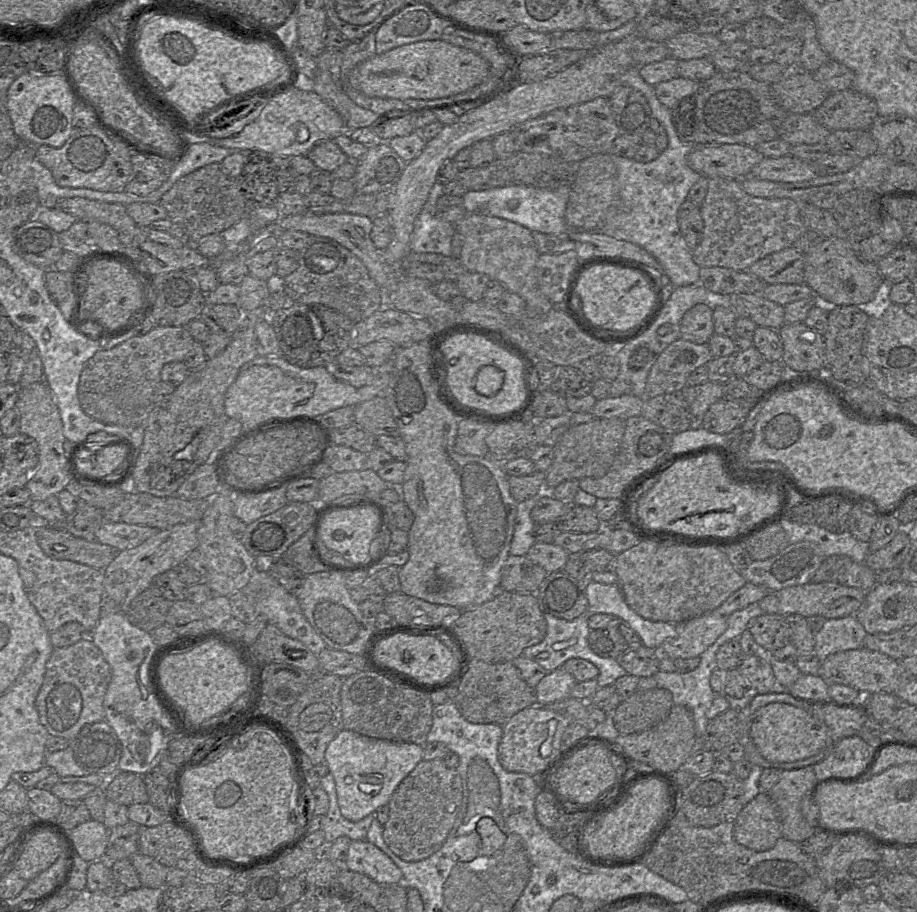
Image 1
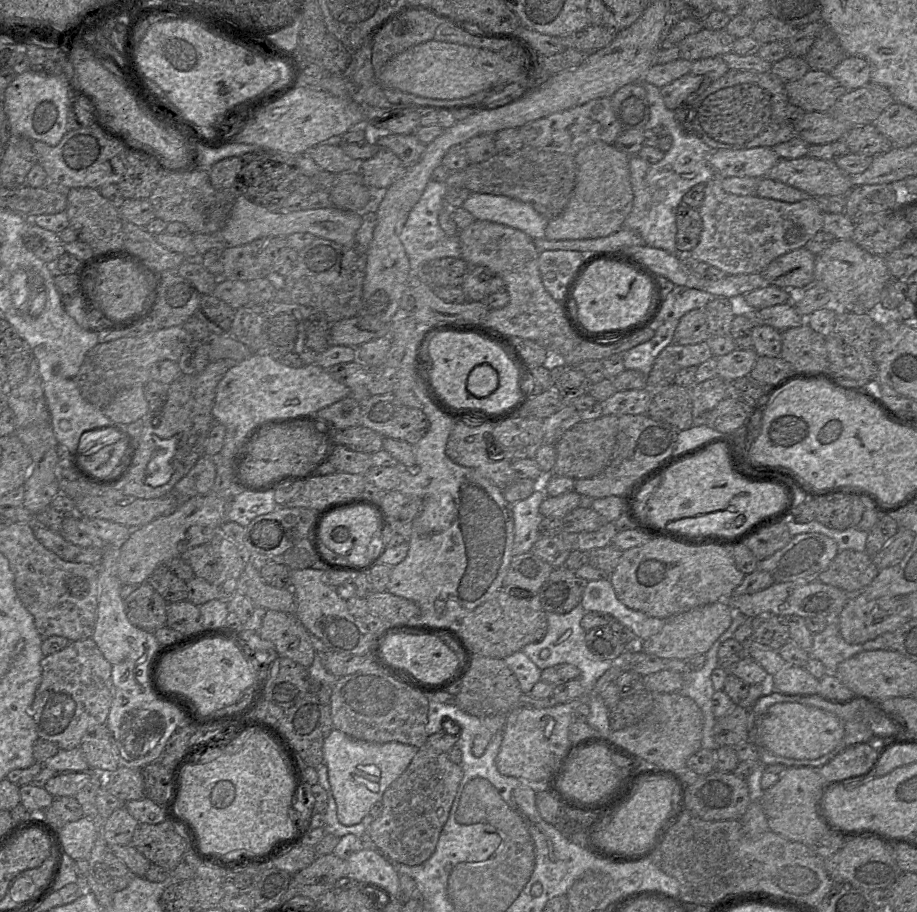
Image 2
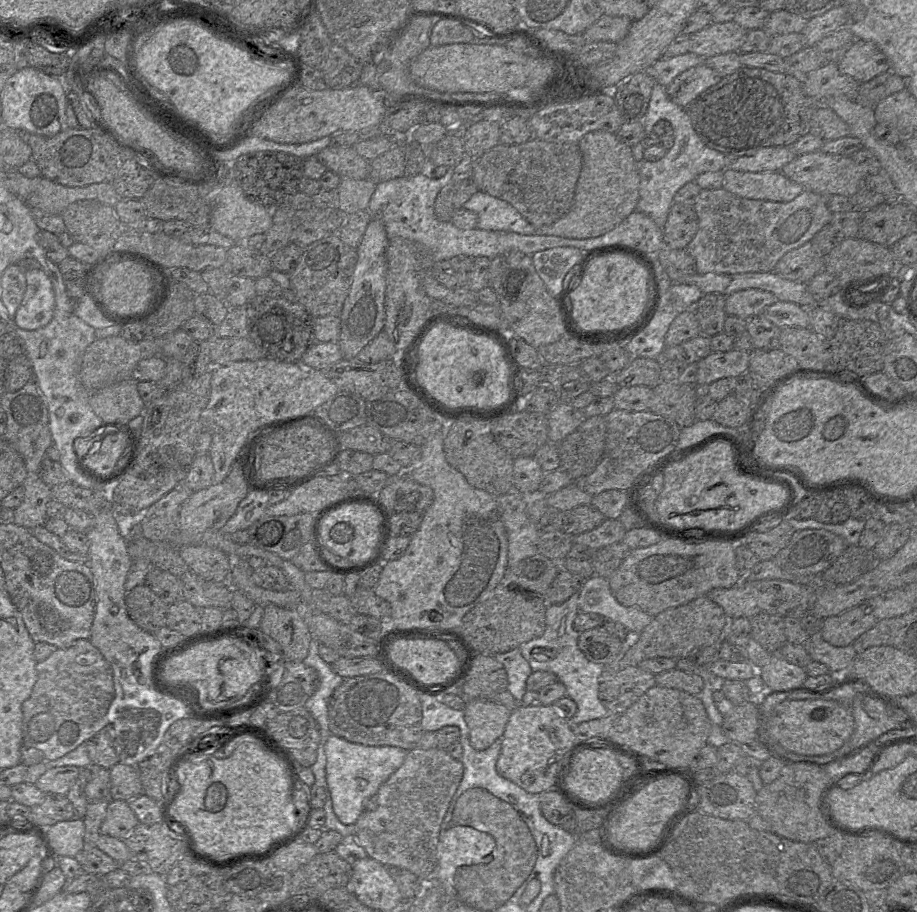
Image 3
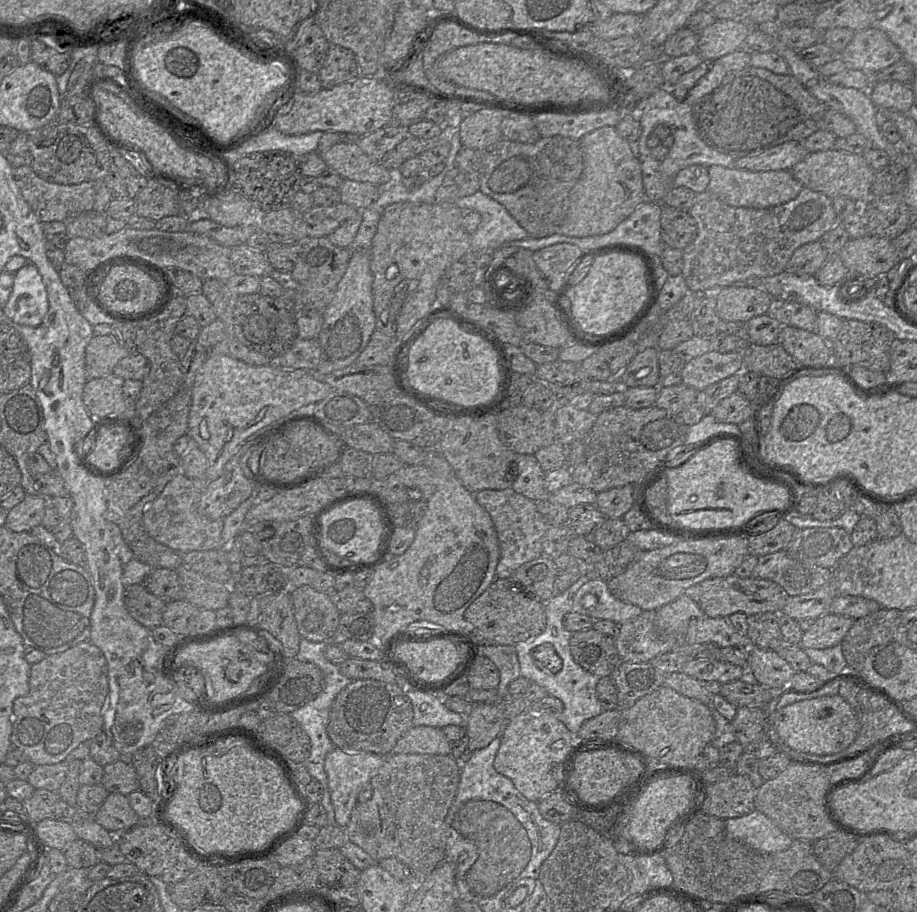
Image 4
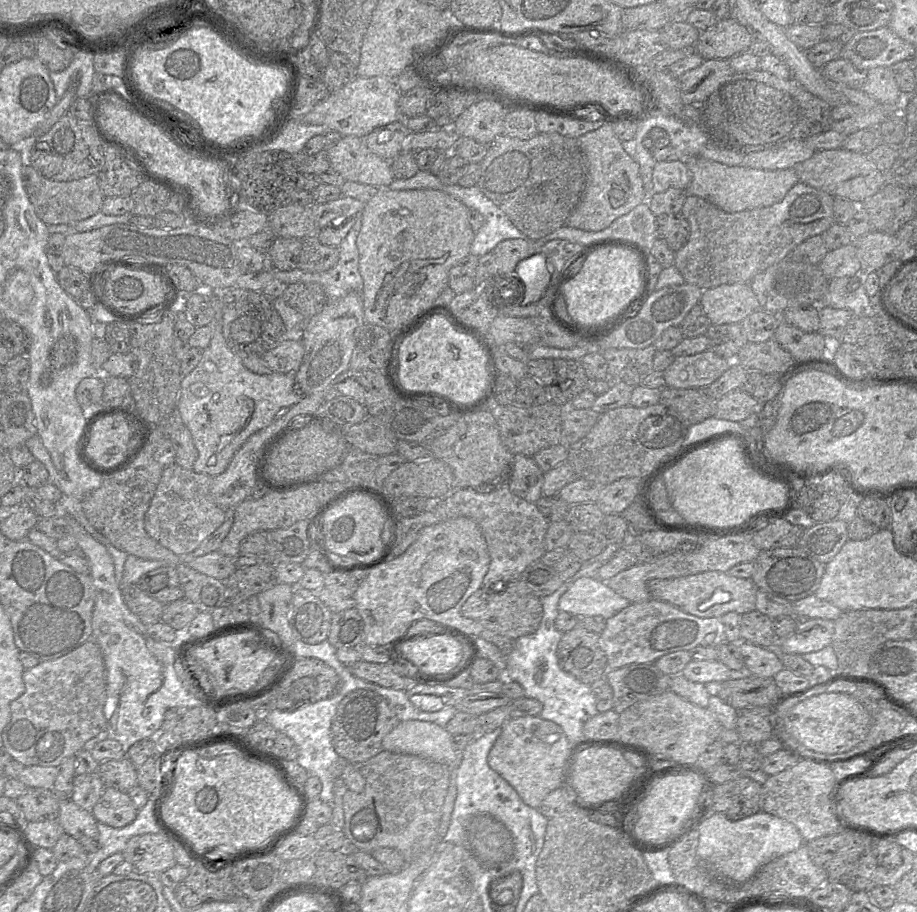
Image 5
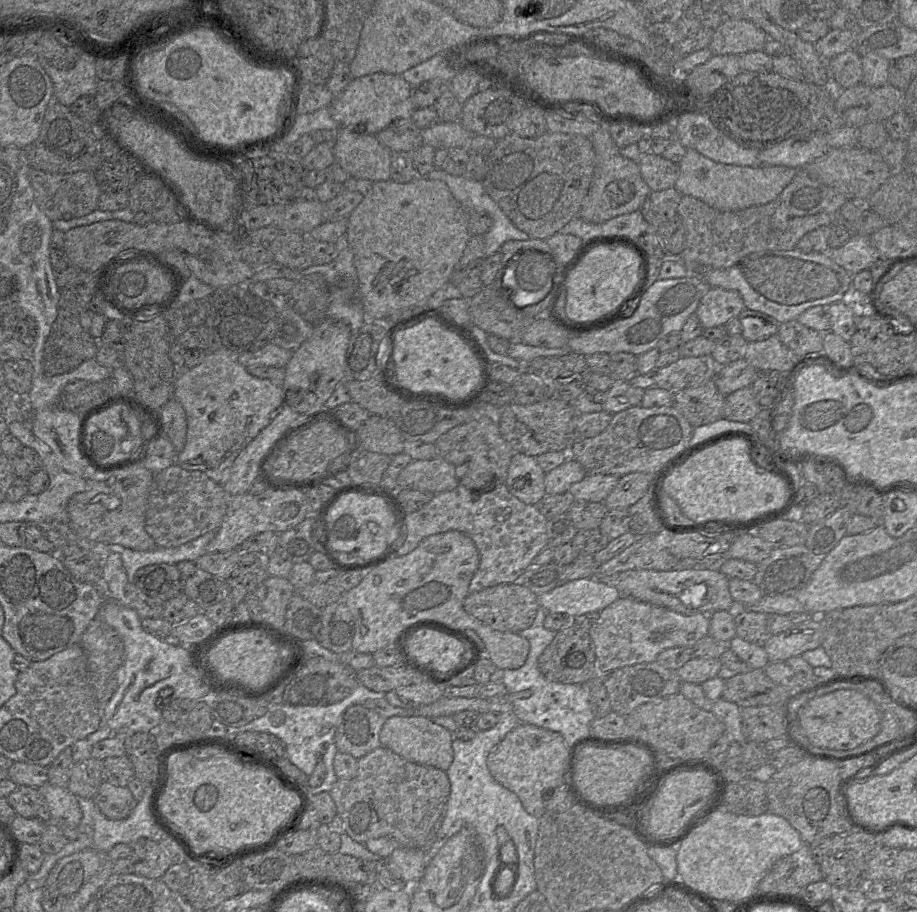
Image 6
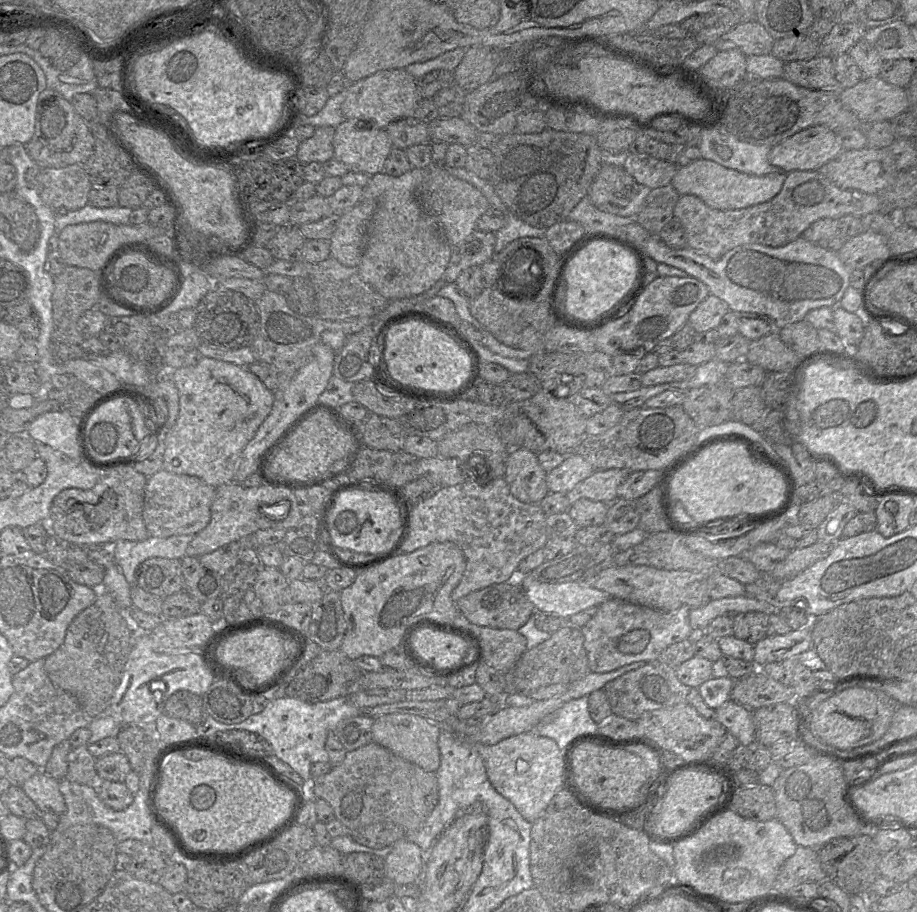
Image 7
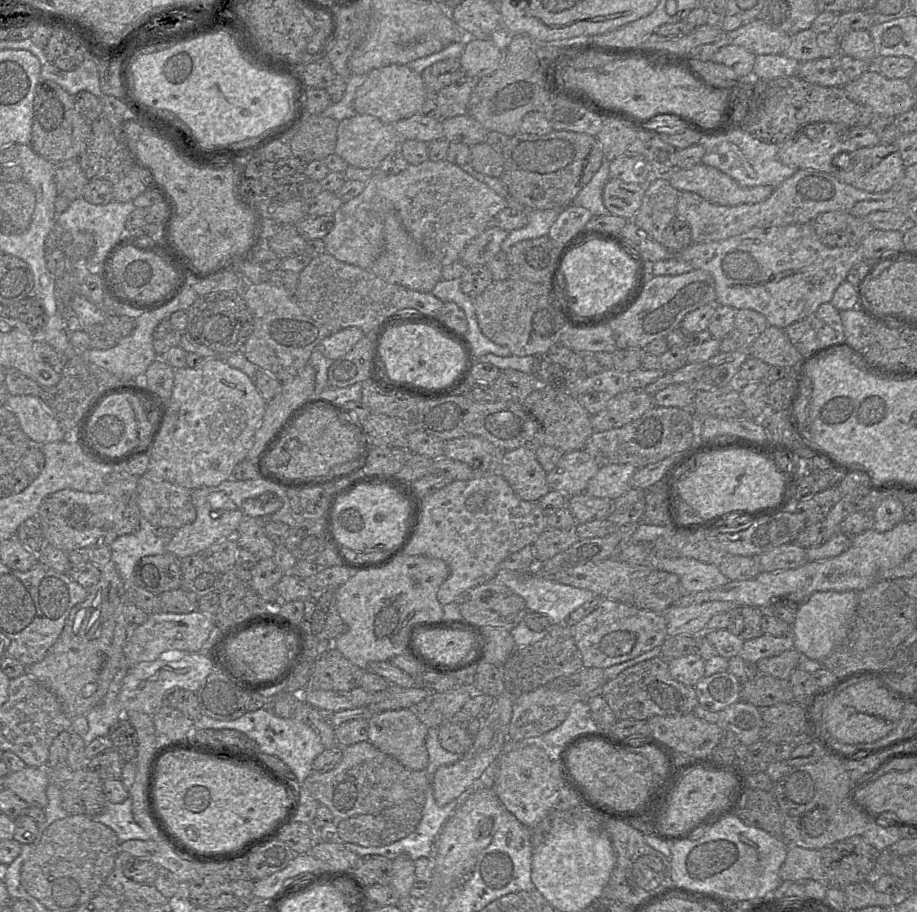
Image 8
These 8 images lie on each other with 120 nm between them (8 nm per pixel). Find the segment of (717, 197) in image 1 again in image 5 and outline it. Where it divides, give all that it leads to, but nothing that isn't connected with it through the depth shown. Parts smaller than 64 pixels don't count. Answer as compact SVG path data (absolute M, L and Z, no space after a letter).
M802 181L797 182L784 196L784 198L768 207L757 208L752 210L745 210L741 212L729 213L720 209L713 203L695 196L695 195L687 195L683 207L681 209L681 214L687 219L690 225L690 233L687 242L684 246L675 252L674 265L682 274L686 283L696 285L702 290L709 289L712 287L717 287L722 284L732 284L732 283L750 283L750 281L754 278L755 275L764 271L771 265L789 257L792 250L798 246L800 243L805 241L807 238L824 234L830 226L834 223L834 200L835 197L825 191L814 188Z

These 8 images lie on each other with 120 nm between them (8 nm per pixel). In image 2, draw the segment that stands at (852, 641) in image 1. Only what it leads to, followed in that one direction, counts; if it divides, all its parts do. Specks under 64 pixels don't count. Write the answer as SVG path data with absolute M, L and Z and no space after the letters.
M831 619L826 628L813 636L813 644L808 651L811 657L820 660L827 673L834 673L844 660L862 652L862 644L849 644L840 634L836 619Z

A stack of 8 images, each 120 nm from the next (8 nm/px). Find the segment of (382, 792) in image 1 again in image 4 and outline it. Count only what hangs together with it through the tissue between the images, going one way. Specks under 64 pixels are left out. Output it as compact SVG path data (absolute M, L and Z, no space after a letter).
M333 748L326 756L324 770L328 778L330 799L334 807L336 823L341 828L346 828L351 813L358 804L357 796L360 790L370 784L371 778L384 764L386 755L371 752L346 753L339 748Z

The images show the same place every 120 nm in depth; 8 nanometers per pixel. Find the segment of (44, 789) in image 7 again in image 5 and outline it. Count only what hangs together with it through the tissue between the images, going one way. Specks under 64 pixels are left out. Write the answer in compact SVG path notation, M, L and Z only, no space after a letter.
M60 798L57 821L64 833L76 839L81 837L97 838L98 821L92 812L78 806L70 798Z

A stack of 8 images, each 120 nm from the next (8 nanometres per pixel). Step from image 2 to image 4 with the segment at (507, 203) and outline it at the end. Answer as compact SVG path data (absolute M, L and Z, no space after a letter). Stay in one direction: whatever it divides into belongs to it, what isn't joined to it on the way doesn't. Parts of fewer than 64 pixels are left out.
M481 190L453 201L460 209L473 209L481 215L481 222L471 235L471 251L492 251L515 240L529 237L527 231L506 208Z

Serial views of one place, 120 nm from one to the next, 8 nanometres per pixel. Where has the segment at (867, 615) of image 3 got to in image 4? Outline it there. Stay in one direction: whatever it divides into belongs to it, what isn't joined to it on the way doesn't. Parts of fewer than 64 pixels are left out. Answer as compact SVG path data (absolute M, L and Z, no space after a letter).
M826 613L803 632L800 646L803 649L826 649L840 645L853 623L854 619L849 616Z

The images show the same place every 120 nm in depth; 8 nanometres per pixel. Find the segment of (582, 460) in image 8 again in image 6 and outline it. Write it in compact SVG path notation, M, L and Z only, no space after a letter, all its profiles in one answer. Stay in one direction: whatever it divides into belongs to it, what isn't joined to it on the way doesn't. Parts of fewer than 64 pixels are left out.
M568 453L568 458L564 463L546 473L546 495L567 493L572 484L581 481L586 475L582 465Z

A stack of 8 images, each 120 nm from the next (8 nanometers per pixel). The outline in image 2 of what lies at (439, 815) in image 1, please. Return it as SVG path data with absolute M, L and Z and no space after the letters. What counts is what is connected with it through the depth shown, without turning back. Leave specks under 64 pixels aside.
M427 747L418 749L407 769L383 793L381 815L373 821L367 821L367 834L378 851L391 862L411 866L425 862L434 852L462 780L461 766L450 761L446 753Z

